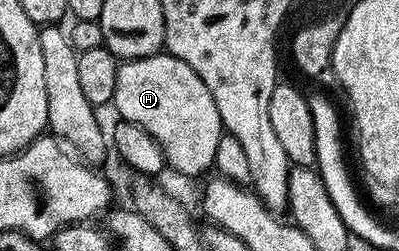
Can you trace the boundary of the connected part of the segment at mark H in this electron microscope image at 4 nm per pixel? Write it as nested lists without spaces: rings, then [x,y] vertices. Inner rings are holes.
[[[169,53],[125,60],[116,73],[112,107],[118,110],[119,120],[135,123],[152,133],[171,172],[202,175],[213,168],[216,145],[220,145],[224,133],[220,113],[216,113],[216,101],[212,101],[208,85],[204,85],[184,61]]]

